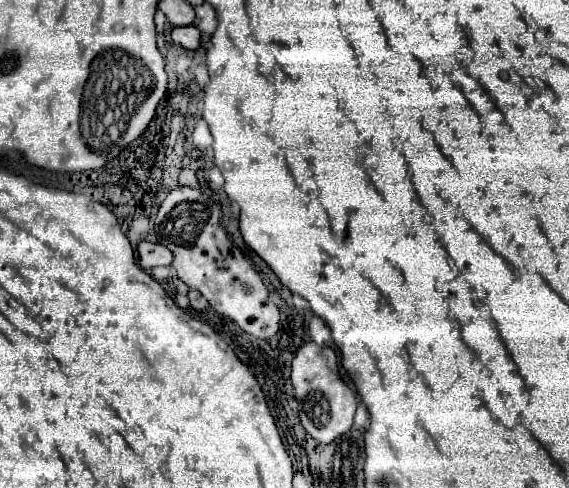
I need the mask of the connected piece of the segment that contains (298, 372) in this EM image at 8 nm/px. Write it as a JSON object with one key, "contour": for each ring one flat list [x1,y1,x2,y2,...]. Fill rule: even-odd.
{"contour":[[312,341,304,343,292,361,292,385,296,401,300,403,300,421,316,441,330,443,352,429,356,397,340,371,338,351,334,347,316,345]]}

